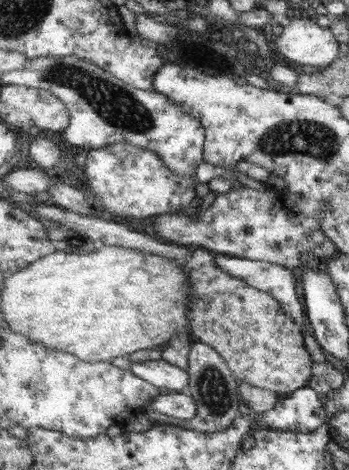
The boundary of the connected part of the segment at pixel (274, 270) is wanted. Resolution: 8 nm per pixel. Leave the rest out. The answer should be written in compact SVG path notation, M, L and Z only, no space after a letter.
M215 254L220 269L228 272L258 288L275 296L285 308L285 313L307 330L309 322L305 322L305 306L301 304L301 296L297 292L299 280L291 268L285 268L271 262L237 258L228 254Z

